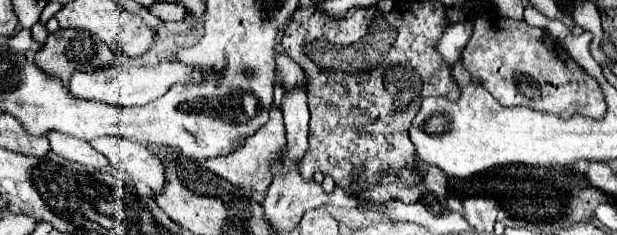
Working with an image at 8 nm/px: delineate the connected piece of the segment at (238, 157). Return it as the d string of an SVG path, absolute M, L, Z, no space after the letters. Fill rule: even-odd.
M277 107L271 109L271 119L269 123L265 123L255 135L247 137L247 141L235 149L233 153L225 155L225 157L215 157L215 159L207 159L201 161L201 165L205 169L209 169L211 173L223 177L225 181L229 181L235 187L243 187L249 191L257 191L257 193L265 193L271 179L273 179L273 161L277 161L281 157L281 149L285 147L285 125L283 125L283 115Z

